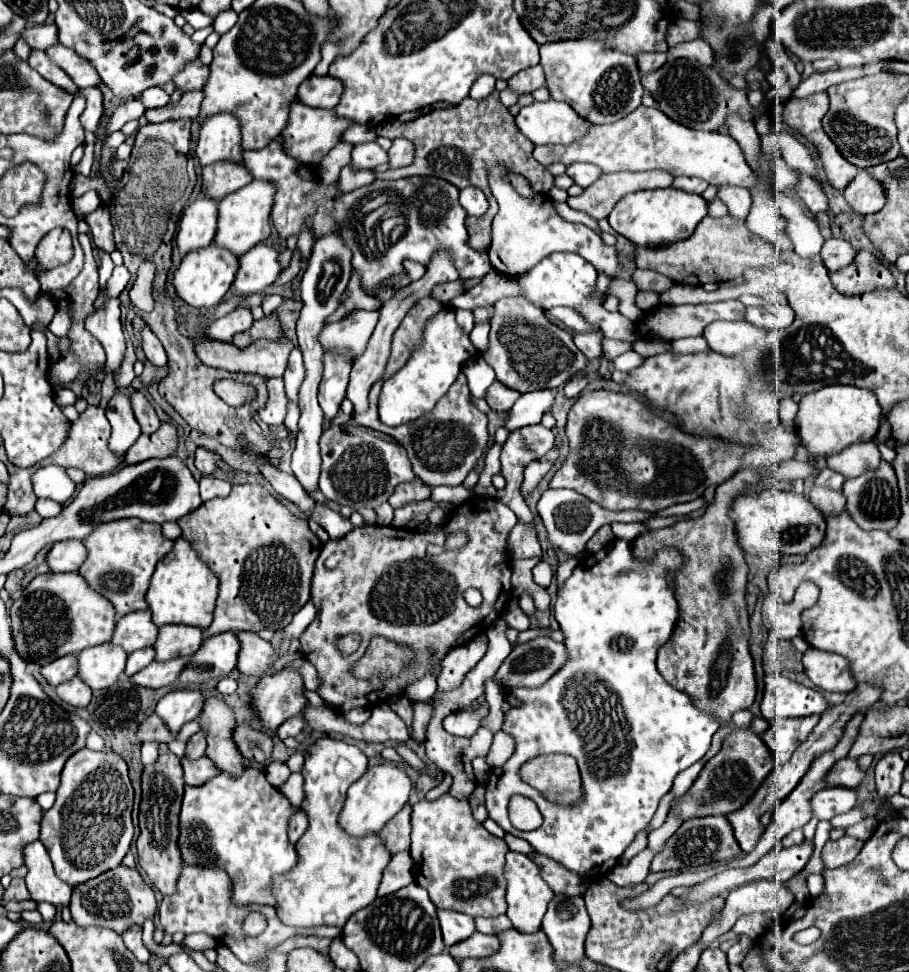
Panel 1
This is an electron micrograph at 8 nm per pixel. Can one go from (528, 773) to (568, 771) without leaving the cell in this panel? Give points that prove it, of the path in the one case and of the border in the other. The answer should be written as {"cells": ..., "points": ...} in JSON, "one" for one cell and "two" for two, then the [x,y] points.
{"cells":"one","points":[[548,772]]}

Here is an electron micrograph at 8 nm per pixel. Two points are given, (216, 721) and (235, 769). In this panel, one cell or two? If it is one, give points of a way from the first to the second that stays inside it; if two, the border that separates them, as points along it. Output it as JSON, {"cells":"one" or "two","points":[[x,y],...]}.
{"cells":"one","points":[[234,768]]}

